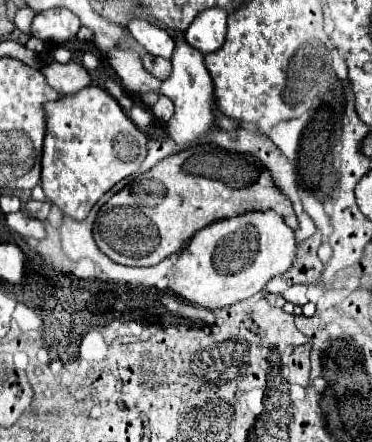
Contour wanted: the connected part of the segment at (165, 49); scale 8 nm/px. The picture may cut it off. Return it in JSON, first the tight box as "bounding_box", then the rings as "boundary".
{"bounding_box":[129,19,175,59],"boundary":[[[133,19],[129,23],[129,33],[135,41],[139,41],[151,55],[159,55],[165,59],[171,59],[175,41],[169,37],[167,31],[161,27],[145,21],[145,19]]]}

